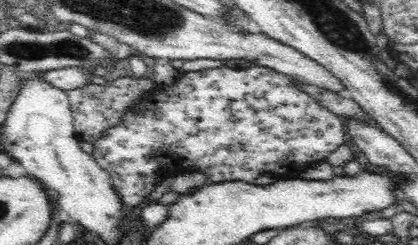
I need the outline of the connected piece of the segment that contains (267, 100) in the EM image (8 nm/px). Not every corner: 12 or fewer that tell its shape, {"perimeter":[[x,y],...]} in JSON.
{"perimeter":[[268,67],[184,71],[94,144],[126,206],[254,185],[348,141]]}

